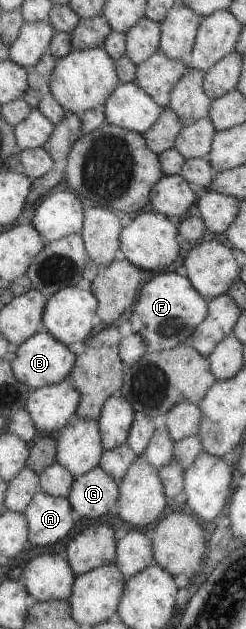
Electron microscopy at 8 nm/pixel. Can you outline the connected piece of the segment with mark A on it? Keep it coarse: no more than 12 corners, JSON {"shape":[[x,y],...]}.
{"shape":[[35,492],[27,544],[60,542],[76,520],[66,497]]}

